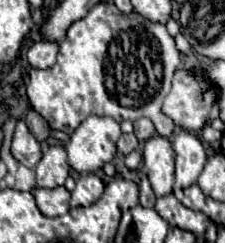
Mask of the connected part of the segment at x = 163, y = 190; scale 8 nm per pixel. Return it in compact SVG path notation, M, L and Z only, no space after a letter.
M159 134L151 136L143 146L143 168L157 198L169 196L175 184L175 152L171 142Z

